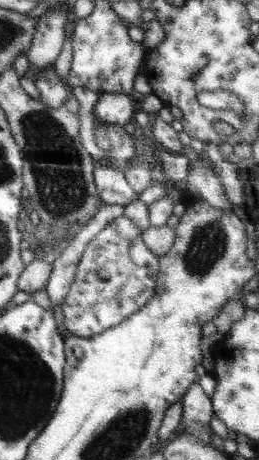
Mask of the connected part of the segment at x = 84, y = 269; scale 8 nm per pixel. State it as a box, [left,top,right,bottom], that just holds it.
[61,217,159,339]

